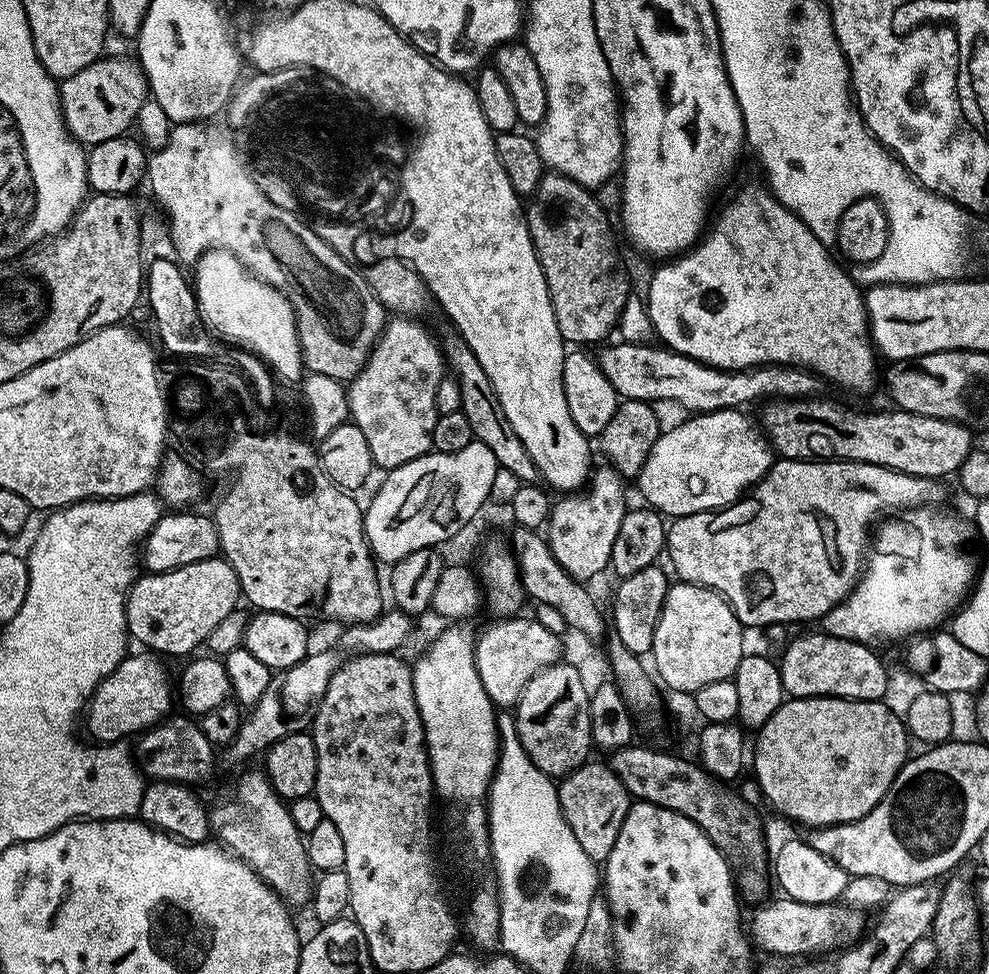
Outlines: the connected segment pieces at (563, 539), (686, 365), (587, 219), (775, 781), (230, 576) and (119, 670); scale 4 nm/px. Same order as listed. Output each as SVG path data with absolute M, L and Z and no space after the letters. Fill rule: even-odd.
M611 466L597 467L593 471L586 487L575 493L565 495L557 499L552 505L551 512L548 513L546 525L546 539L558 566L566 570L578 581L588 582L591 576L599 574L603 568L607 569L612 562L612 551L614 550L614 538L618 538L618 526L622 526L622 518L626 511L624 493L626 489L625 481L619 476Z
M608 342L599 349L598 359L602 374L610 378L617 397L626 400L669 400L681 404L688 414L717 412L723 408L742 408L756 400L805 399L813 397L822 385L811 371L785 365L761 365L759 368L731 370L712 368L688 356L672 351L667 346ZM605 347L605 348L604 348ZM604 348L604 349L603 349Z
M549 171L545 174L540 183L540 188L536 191L535 196L531 197L530 203L526 208L530 238L532 239L532 245L536 248L536 257L542 266L542 274L546 278L546 286L552 299L554 318L558 322L558 330L562 334L562 338L572 346L592 346L588 344L597 343L596 345L599 345L601 342L607 341L611 337L608 335L611 332L613 335L614 329L619 325L622 310L626 306L626 302L630 299L630 292L628 292L628 272L624 269L624 260L620 257L619 250L616 249L616 240L612 237L612 224L608 221L606 213L608 212L605 206L600 203L599 199L589 189L584 188L581 184L574 182L570 178L566 178L560 172L554 171Z
M801 696L785 699L780 709L772 715L770 722L759 729L756 740L756 780L760 783L760 792L781 812L792 820L804 824L808 828L825 828L831 824L845 824L862 818L870 810L874 810L876 803L886 794L894 778L900 773L904 761L909 759L908 744L910 737L903 719L900 720L887 708L887 703L878 700L843 700L837 696Z
M223 558L194 562L165 572L140 574L132 581L124 598L128 635L153 653L187 657L207 641L210 630L214 630L226 614L237 611L239 604L236 603L241 600L238 578Z
M140 650L137 656L125 655L118 667L92 691L86 704L86 720L88 716L88 732L93 741L120 742L125 739L123 736L135 737L169 719L172 704L174 708L174 684L168 681L163 662L159 655L148 650Z

